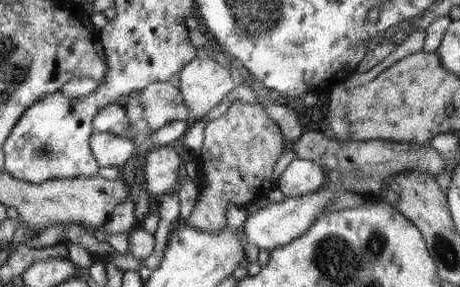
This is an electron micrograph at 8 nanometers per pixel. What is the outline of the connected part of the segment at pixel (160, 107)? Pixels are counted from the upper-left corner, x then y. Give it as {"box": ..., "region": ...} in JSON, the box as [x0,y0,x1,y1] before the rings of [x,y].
{"box":[135,82,189,131],"region":[[[153,82],[149,86],[135,90],[139,101],[143,105],[143,115],[147,126],[156,131],[173,120],[186,120],[189,107],[181,96],[179,87],[168,82]]]}

